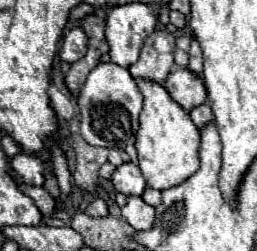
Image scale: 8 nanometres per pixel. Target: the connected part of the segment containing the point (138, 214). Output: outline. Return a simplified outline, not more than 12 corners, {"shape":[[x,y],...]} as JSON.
{"shape":[[128,197],[122,217],[136,229],[154,227],[154,207]]}

